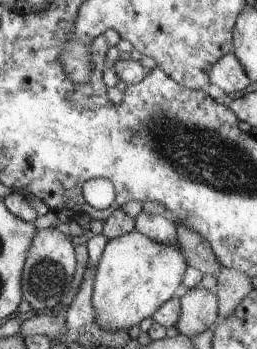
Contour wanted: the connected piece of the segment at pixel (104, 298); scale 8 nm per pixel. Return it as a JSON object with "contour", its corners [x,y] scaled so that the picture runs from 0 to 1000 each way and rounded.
{"contour":[[[525,659],[424,685],[374,756],[358,868],[381,926],[420,948],[537,931],[654,860],[708,834],[720,774],[735,768],[720,725],[693,702],[654,702]]]}

